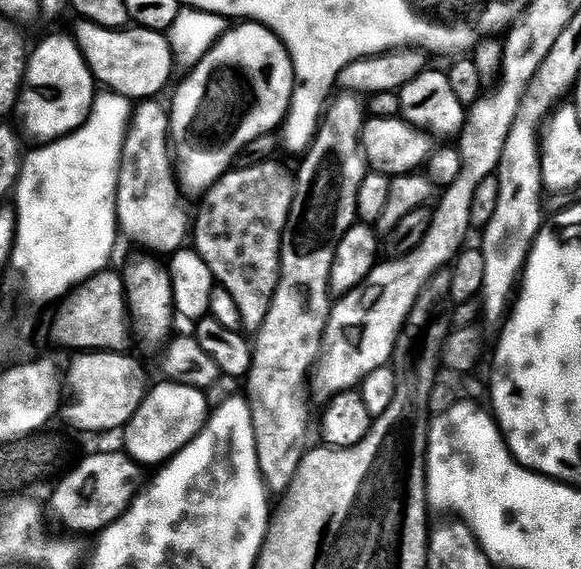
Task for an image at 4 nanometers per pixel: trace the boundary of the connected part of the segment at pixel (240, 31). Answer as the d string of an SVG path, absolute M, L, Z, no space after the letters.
M243 21L233 30L227 29L225 34L200 60L202 70L210 70L210 66L242 66L250 78L254 78L254 86L258 86L258 106L254 106L254 114L250 114L250 122L246 126L239 124L242 134L238 134L238 146L247 149L257 138L270 134L279 129L286 120L286 113L290 111L290 101L294 95L294 65L286 45L280 41L268 27L259 22Z

